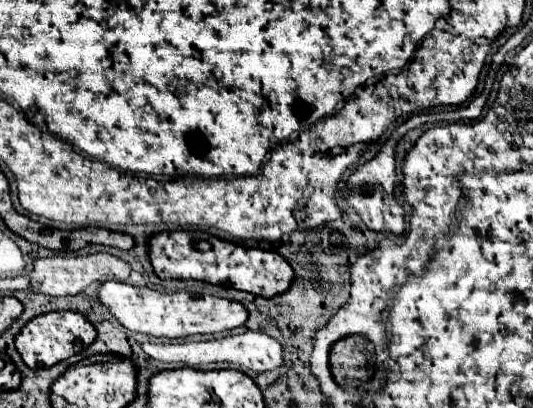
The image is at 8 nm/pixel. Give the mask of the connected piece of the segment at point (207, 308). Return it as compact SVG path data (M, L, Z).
M105 282L97 290L97 298L111 314L131 332L141 332L161 338L185 338L193 334L217 334L245 324L247 310L239 302L217 296L191 296L187 292L157 292L151 288L137 288L123 282Z

